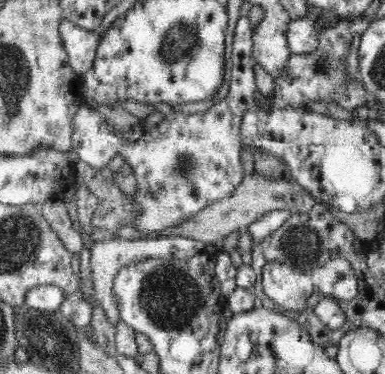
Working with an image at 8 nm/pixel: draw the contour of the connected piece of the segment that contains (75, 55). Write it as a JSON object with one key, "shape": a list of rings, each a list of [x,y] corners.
{"shape":[[[64,16],[59,21],[59,40],[67,52],[67,64],[78,77],[92,70],[98,48],[97,32],[89,31],[72,23]]]}

